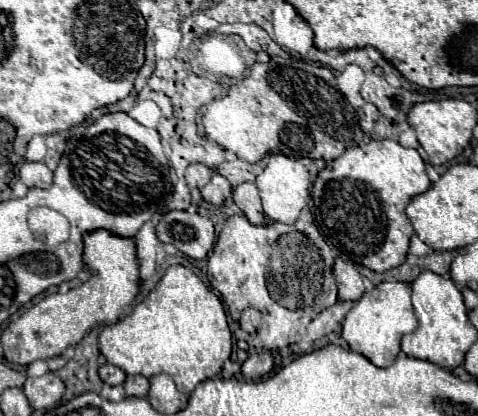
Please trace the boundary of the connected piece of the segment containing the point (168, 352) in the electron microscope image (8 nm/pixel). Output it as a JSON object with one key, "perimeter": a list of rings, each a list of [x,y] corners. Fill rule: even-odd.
{"perimeter":[[[172,265],[146,299],[128,317],[106,325],[98,339],[108,363],[128,375],[166,373],[184,393],[192,393],[200,381],[218,375],[232,353],[232,333],[220,299],[184,265]]]}

